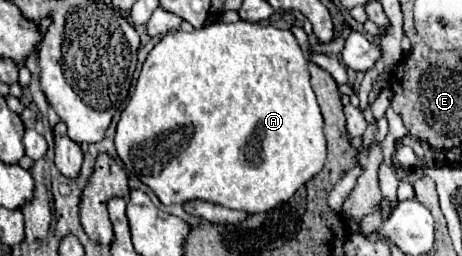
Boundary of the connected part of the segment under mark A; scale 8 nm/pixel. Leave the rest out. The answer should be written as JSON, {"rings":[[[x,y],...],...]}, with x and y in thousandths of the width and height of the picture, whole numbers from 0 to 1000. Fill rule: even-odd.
{"rings":[[[515,78],[506,94],[485,94],[485,86],[459,86],[433,117],[420,125],[398,125],[398,117],[377,117],[359,133],[320,211],[307,281],[299,297],[290,367],[281,375],[277,414],[264,438],[264,461],[251,500],[251,594],[260,625],[268,633],[273,664],[294,680],[338,766],[342,781],[364,805],[364,797],[394,797],[403,781],[450,781],[502,820],[524,820],[537,836],[550,828],[576,828],[593,813],[606,789],[619,789],[636,766],[636,750],[658,727],[675,688],[684,688],[706,625],[706,539],[701,539],[701,469],[684,398],[684,367],[671,336],[671,281],[667,281],[667,234],[649,172],[641,164],[636,133],[628,117],[602,117],[584,94],[541,94],[528,78]],[[390,508],[403,523],[390,563]]]}

